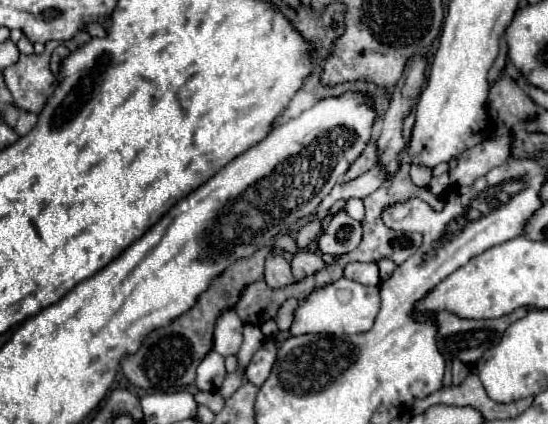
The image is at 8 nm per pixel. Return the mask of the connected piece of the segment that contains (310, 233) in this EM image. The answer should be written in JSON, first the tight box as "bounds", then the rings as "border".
{"bounds":[296,217,326,249],"border":[[[320,217],[320,219],[316,219],[316,221],[308,223],[308,225],[304,225],[304,227],[298,231],[296,245],[298,245],[300,249],[306,249],[306,247],[320,235],[320,227],[322,227],[324,219],[326,219],[326,217]]]}

